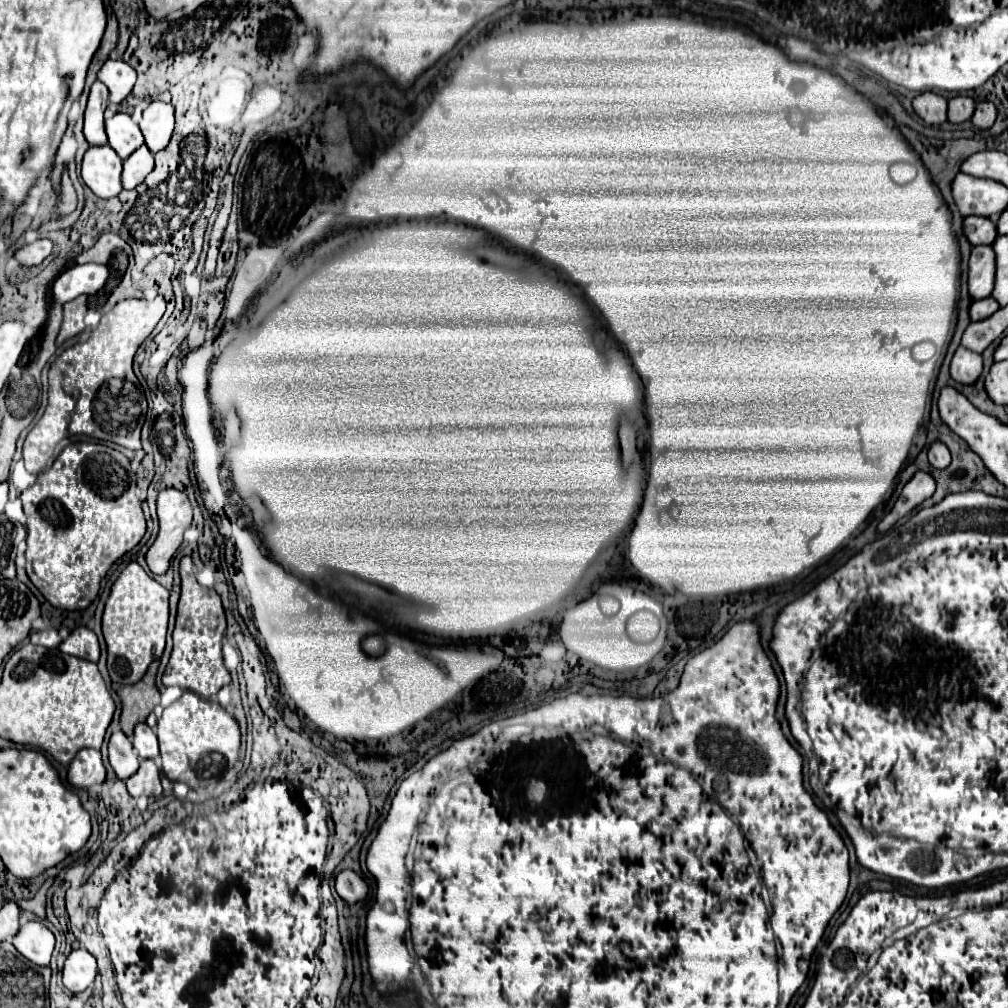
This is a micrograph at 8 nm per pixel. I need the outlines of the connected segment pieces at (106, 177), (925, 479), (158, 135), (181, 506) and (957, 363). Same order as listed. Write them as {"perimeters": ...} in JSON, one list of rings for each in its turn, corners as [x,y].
{"perimeters":[[[[90,146],[82,160],[82,180],[86,186],[100,198],[118,196],[122,190],[120,182],[122,174],[122,160],[110,148],[104,146]]],[[[916,472],[914,478],[904,486],[892,512],[888,512],[882,518],[882,522],[878,524],[878,534],[884,534],[886,530],[890,530],[902,516],[910,514],[918,504],[922,504],[926,498],[930,498],[934,494],[934,490],[936,490],[934,478],[926,472]]],[[[152,102],[140,120],[140,130],[144,134],[150,152],[160,152],[168,146],[174,130],[174,106],[168,102]]],[[[168,488],[158,494],[158,522],[160,532],[156,542],[146,552],[146,564],[152,574],[164,574],[174,552],[182,544],[182,534],[192,522],[192,506],[188,496],[180,490]]],[[[958,348],[952,364],[950,364],[950,376],[958,384],[974,384],[982,374],[982,356],[968,352],[966,348]]]]}

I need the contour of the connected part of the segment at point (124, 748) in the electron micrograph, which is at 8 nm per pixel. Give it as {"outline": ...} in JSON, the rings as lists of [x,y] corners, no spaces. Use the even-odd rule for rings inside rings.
{"outline":[[[114,730],[112,736],[110,736],[110,742],[108,742],[108,762],[110,762],[112,770],[116,772],[116,776],[120,780],[130,778],[138,770],[138,766],[140,766],[138,754],[136,754],[132,742],[124,736],[122,730]]]}

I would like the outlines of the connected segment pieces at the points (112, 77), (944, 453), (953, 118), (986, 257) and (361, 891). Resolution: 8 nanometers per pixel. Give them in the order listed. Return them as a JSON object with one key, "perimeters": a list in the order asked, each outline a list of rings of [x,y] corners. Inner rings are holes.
{"perimeters":[[[[106,60],[98,72],[98,80],[108,86],[110,102],[120,104],[132,92],[132,86],[136,82],[136,72],[122,60]]],[[[934,442],[934,444],[930,446],[930,450],[928,450],[928,460],[930,460],[930,464],[932,464],[934,468],[944,470],[944,468],[948,468],[948,464],[950,464],[950,452],[948,452],[948,448],[946,448],[942,442]]],[[[954,96],[948,102],[948,122],[966,122],[974,114],[974,100],[970,96]]],[[[976,246],[970,254],[970,272],[968,272],[968,292],[974,300],[988,298],[994,290],[996,276],[996,256],[992,246]]],[[[340,870],[336,874],[334,888],[336,888],[338,896],[342,900],[346,900],[348,904],[354,904],[354,902],[362,900],[366,896],[366,890],[368,890],[364,880],[356,872],[352,872],[352,870]]]]}

